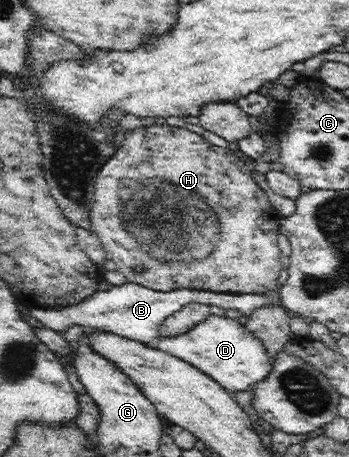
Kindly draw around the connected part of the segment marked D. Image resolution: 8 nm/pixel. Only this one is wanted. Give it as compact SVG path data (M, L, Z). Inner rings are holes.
M232 313L224 316L210 314L186 333L163 337L157 348L207 373L229 392L249 390L252 384L262 381L273 368L272 359L262 341L245 329L243 320Z

